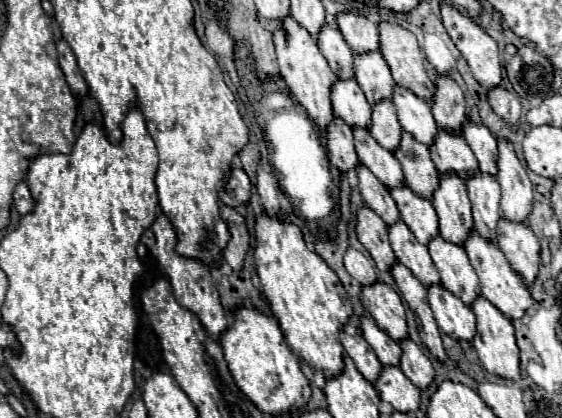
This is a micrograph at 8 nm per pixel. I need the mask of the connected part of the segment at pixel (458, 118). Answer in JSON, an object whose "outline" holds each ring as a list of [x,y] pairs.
{"outline":[[[438,77],[432,99],[432,113],[440,129],[460,133],[466,123],[466,101],[462,89],[450,77]]]}

